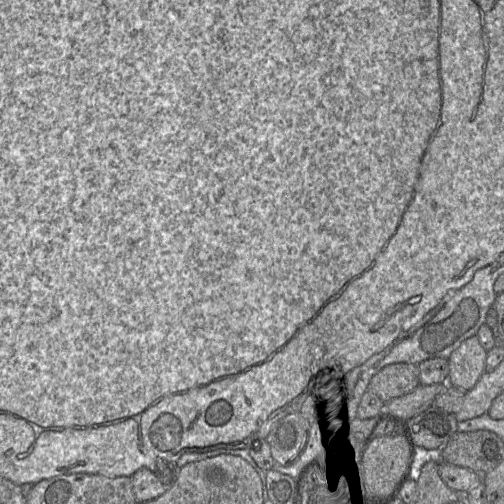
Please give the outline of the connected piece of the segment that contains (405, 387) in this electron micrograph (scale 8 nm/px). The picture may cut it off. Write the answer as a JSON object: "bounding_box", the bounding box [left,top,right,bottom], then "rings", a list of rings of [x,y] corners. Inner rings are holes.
{"bounding_box":[368,363,419,403],"rings":[[[394,363],[385,366],[371,378],[368,392],[385,403],[411,392],[419,385],[418,365]]]}

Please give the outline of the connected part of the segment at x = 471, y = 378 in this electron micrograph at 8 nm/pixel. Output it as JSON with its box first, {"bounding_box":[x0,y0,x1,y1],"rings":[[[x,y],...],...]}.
{"bounding_box":[448,336,486,392],"rings":[[[477,336],[463,341],[448,358],[448,384],[465,392],[472,389],[485,372],[486,356]]]}

